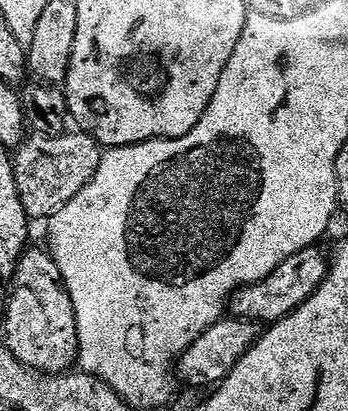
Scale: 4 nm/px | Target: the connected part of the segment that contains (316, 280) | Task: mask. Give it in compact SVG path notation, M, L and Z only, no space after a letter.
M318 245L306 246L301 252L289 256L289 260L285 260L273 272L269 272L267 278L234 290L229 299L230 317L241 318L244 322L270 324L292 314L305 300L309 300L309 296L315 294L325 280L329 258L319 249Z

